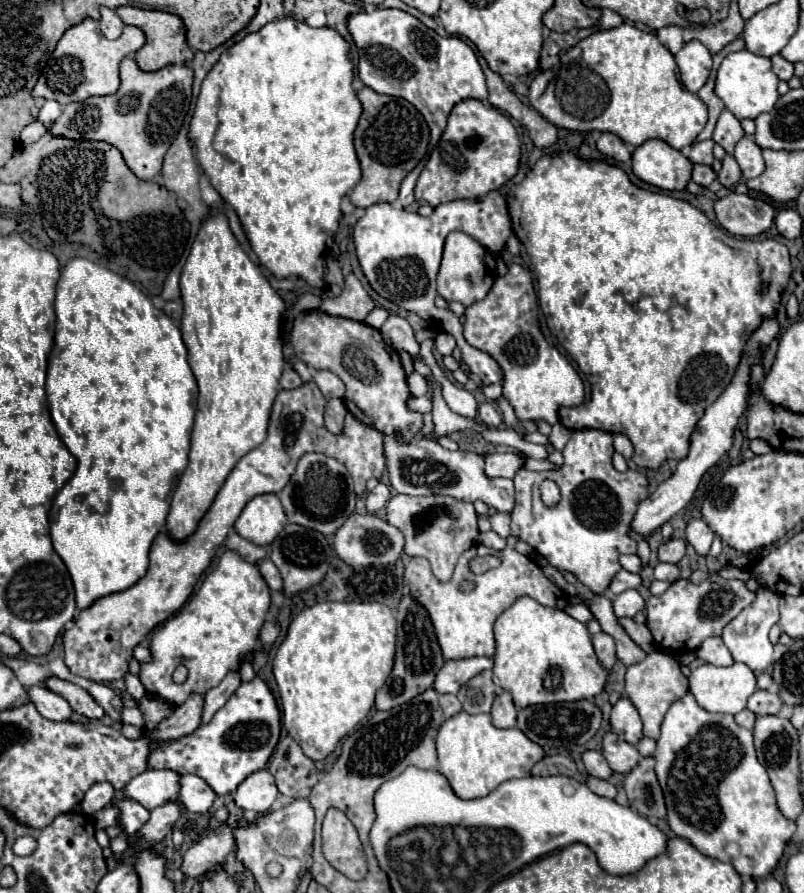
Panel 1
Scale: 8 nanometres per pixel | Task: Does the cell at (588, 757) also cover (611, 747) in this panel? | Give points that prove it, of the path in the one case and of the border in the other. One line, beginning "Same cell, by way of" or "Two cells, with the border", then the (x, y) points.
Two cells, with the border (599, 748), (601, 752), (604, 754), (604, 759), (606, 759), (608, 765), (610, 766), (610, 769), (612, 769), (614, 773)

